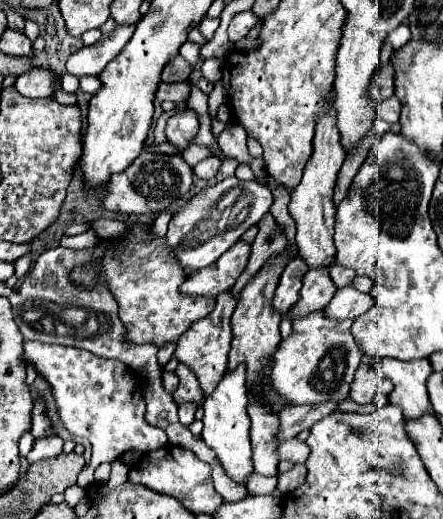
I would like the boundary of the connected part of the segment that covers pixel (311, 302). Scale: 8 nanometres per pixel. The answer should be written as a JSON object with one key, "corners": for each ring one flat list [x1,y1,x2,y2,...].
{"corners":[[332,264,308,268,308,272,304,274,304,280,302,280,302,290,300,290,302,298,290,310,290,314,288,314,290,318,302,316,302,314,308,314,314,310,322,310,328,306,328,302,336,294,336,286,334,286,332,278,328,278,330,268,332,268]]}

